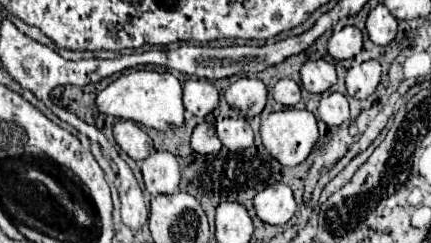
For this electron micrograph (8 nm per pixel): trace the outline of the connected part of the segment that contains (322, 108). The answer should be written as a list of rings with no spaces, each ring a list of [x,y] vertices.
[[[329,93],[319,103],[319,119],[327,125],[341,125],[349,119],[349,103],[341,93]]]

